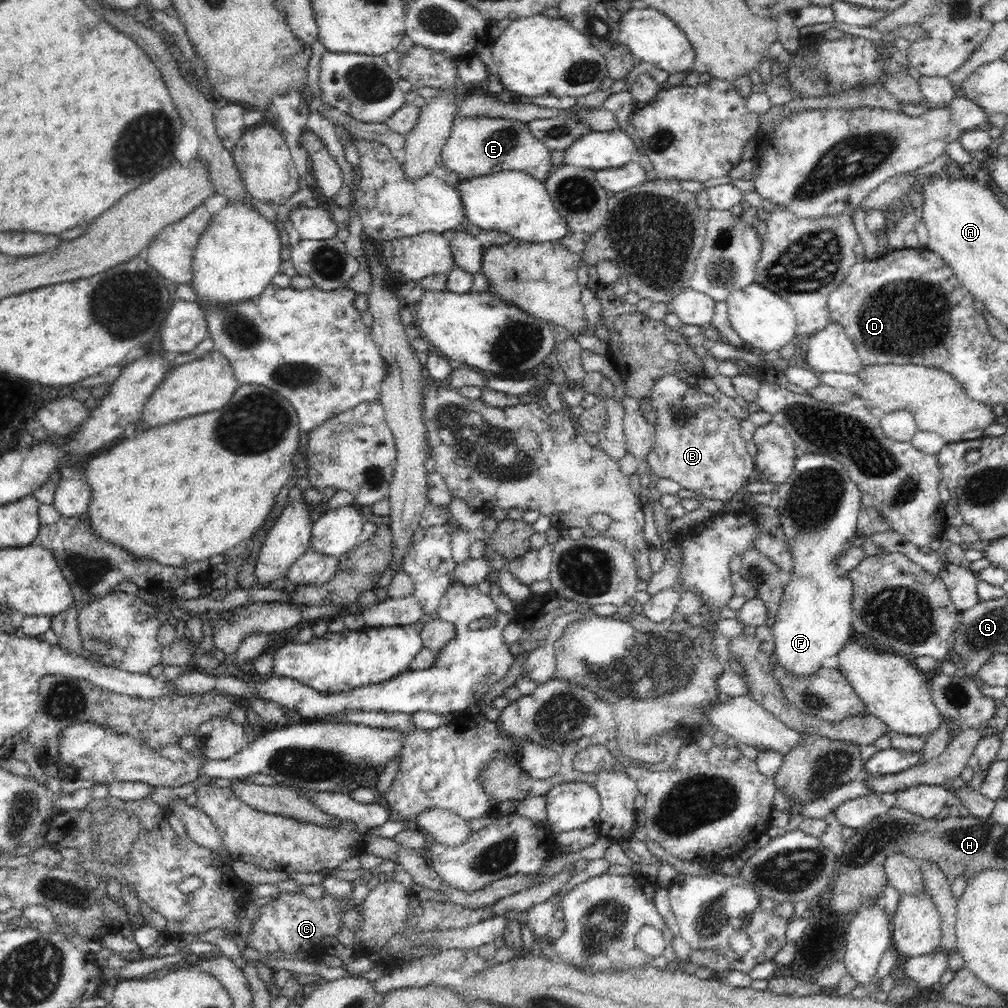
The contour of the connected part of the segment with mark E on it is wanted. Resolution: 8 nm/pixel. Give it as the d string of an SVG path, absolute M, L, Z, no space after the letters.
M456 115L440 161L444 163L445 168L464 179L500 171L514 171L525 172L536 180L545 181L552 171L550 154L548 147L530 133L526 122L507 118Z

